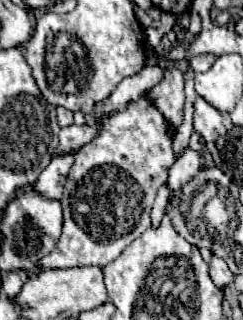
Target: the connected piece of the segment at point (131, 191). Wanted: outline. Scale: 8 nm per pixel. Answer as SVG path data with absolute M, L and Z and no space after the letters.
M141 97L121 113L115 113L111 117L105 117L103 127L95 135L91 143L87 143L77 155L75 163L67 175L65 193L61 199L63 205L63 233L59 237L59 243L55 249L45 255L35 269L27 271L27 277L35 277L45 269L69 269L69 267L81 267L81 265L107 265L115 261L121 251L133 243L147 227L151 225L149 213L157 195L157 189L167 183L167 169L175 161L175 153L171 147L175 135L175 127L165 121L165 117L159 113L159 109L147 99Z

